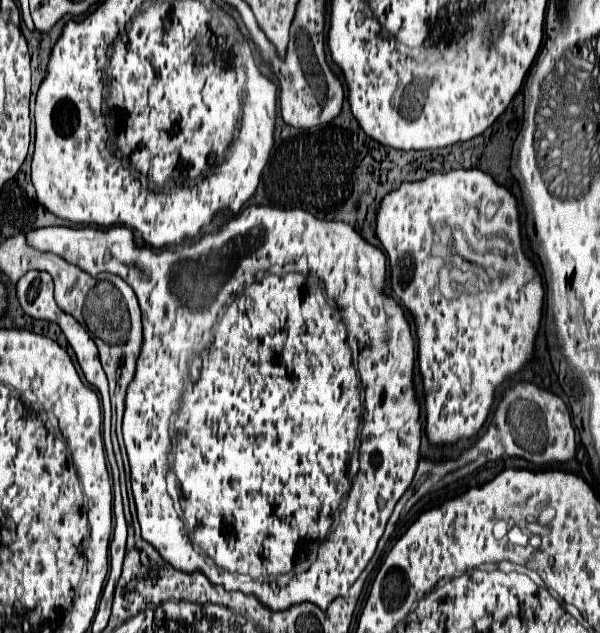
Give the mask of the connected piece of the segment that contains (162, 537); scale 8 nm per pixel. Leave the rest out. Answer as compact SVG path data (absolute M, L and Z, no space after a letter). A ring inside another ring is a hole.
M249 206L249 208L245 208L241 214L237 214L233 220L229 220L221 230L217 230L217 232L213 232L213 234L205 234L205 236L201 236L201 240L197 240L197 242L193 242L193 244L185 244L185 246L175 248L175 250L155 250L155 252L153 252L151 248L137 248L137 246L135 246L133 232L131 232L129 228L125 228L125 226L111 228L109 232L101 232L101 230L93 230L93 228L53 226L53 228L37 228L37 230L31 230L31 232L25 234L25 238L27 238L27 244L31 244L31 248L35 248L35 250L43 250L43 252L53 252L53 254L61 256L63 260L67 260L67 262L79 266L81 270L85 270L85 272L91 274L91 276L97 276L97 274L101 274L101 272L109 272L109 274L117 274L117 276L121 276L121 278L135 290L135 294L137 294L137 298L139 298L141 312L143 312L143 350L141 350L139 360L137 360L137 372L135 372L135 378L133 378L133 382L131 382L129 388L127 388L125 416L123 416L123 438L125 438L125 448L127 448L129 464L131 464L131 490L133 490L133 498L135 498L135 506L137 506L137 518L139 518L139 524L141 524L141 536L143 536L143 540L147 540L149 544L153 544L153 546L157 548L157 552L159 552L171 566L181 568L181 570L185 570L185 572L201 570L213 584L223 584L227 590L241 590L241 592L245 592L245 594L255 594L255 596L257 596L265 606L269 606L271 610L285 610L285 608L289 608L291 604L297 604L297 602L303 602L303 600L317 604L321 610L327 610L327 606L333 602L333 598L337 598L337 596L345 596L347 590L349 590L349 586L359 578L359 574L365 570L365 566L369 564L371 556L375 554L377 542L379 542L379 538L381 538L381 534L383 534L383 530L385 530L385 524L387 524L387 520L389 520L389 516L391 516L391 512L393 512L397 500L399 500L399 498L403 496L403 492L409 488L409 484L411 484L411 480L413 480L413 474L415 474L415 470L417 470L419 444L421 444L419 404L417 404L417 400L415 400L415 392L413 392L415 342L413 342L413 336L411 336L411 330L409 330L409 322L405 320L403 308L401 308L395 300L391 300L389 296L383 294L383 282L385 282L385 256L383 256L383 252L381 252L379 248L367 244L367 242L365 242L365 240L363 240L363 238L361 238L349 224L345 224L345 222L325 222L325 220L317 220L313 214L309 214L309 212L305 212L305 210L299 210L299 208L293 208L293 210L279 210L279 208L269 208L269 206ZM299 256L307 256L307 262L309 262L309 276L311 276L311 278L317 278L317 280L309 282L307 276L293 274L293 272L281 278L281 276L277 276L277 274L271 272L271 268L275 268L275 266L283 268L285 264L293 264L293 262L297 262ZM349 328L353 328L353 334L355 334L355 342L351 342L351 348L353 348L353 350L351 350L349 344L347 344L347 330L349 330ZM193 350L195 350L195 356L193 356L193 360L189 362L189 372L187 372L187 376L185 376L183 404L181 404L181 408L179 408L179 402L181 402L181 370L187 370L187 360L191 358L191 352L193 352ZM359 380L361 380L361 384L365 386L365 400L367 400L367 402L365 402L363 420L361 420L361 402L359 402ZM177 410L179 410L179 416L177 416L177 420L175 420L175 448L173 448L173 460L170 461L170 465L172 467L173 463L173 472L177 474L177 480L179 480L181 490L183 490L180 502L180 509L182 509L182 511L177 511L178 514L175 512L175 507L173 508L174 503L173 500L171 500L171 496L169 496L169 492L167 492L167 482L165 482L165 476L167 476L167 472L169 472L169 452L171 452L169 422L171 422L171 418L177 414ZM359 422L363 424L363 430L361 430L361 436L359 436L359 471L357 472L357 476L353 478L353 482L349 482L349 478L347 478L347 466L349 466L349 458L351 458L351 454L353 454L353 450L355 450L355 438L357 438L357 426L359 426ZM191 538L193 538L195 544L199 544L199 546L205 550L205 556L203 556L203 552L199 552L199 548L195 548L195 546L191 544Z

